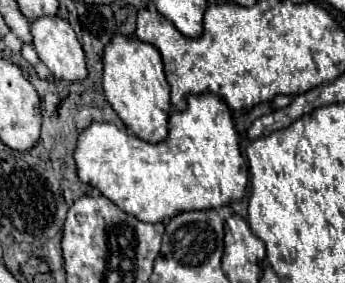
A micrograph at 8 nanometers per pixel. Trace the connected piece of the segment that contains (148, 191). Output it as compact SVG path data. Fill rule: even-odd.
M216 94L192 96L184 112L170 114L168 138L160 144L148 144L136 136L128 136L114 124L94 122L80 134L74 160L82 182L98 188L118 208L134 214L142 222L162 222L166 216L172 218L186 210L208 210L236 202L246 194L249 182L248 165L240 152L240 136L232 112Z

